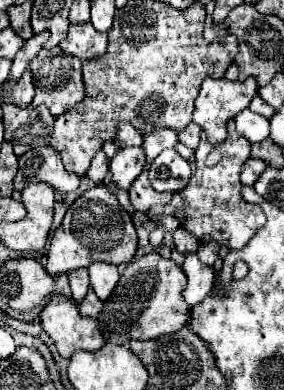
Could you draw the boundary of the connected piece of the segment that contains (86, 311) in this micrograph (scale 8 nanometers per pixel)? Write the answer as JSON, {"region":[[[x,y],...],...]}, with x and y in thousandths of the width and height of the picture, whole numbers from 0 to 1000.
{"region":[[[313,741],[313,746],[306,746],[306,762],[278,777],[285,808],[306,808],[306,813],[342,813],[349,797],[356,797],[356,787],[363,787],[363,772],[335,756],[327,741]]]}

